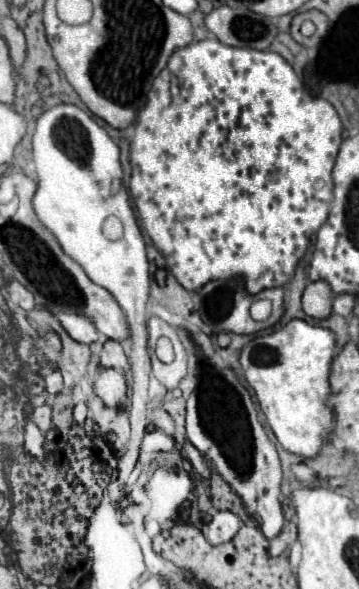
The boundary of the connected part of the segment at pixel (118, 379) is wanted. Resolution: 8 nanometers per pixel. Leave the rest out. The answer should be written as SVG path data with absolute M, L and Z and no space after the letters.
M99 368L95 380L95 392L105 402L105 406L115 408L121 400L125 400L125 392L127 392L125 376L113 368Z

